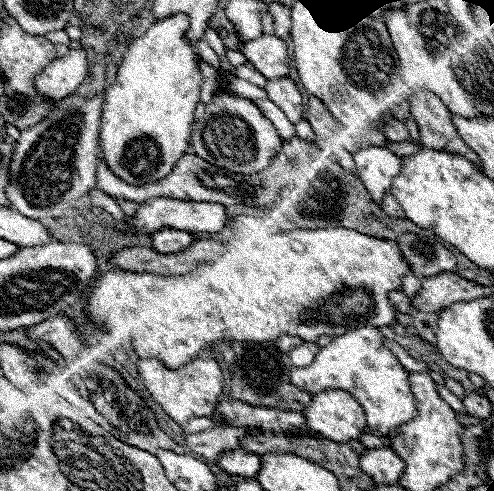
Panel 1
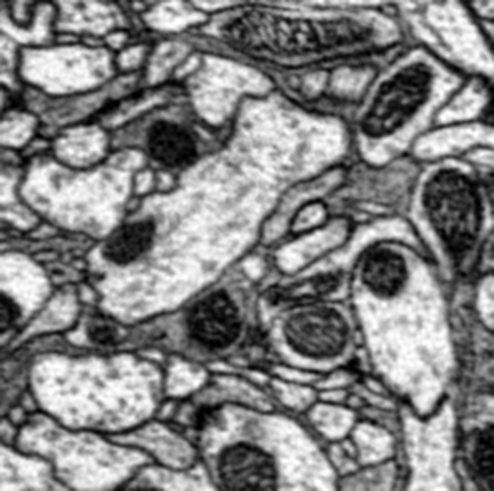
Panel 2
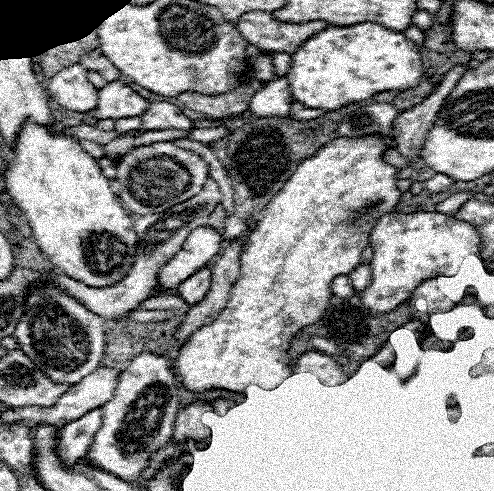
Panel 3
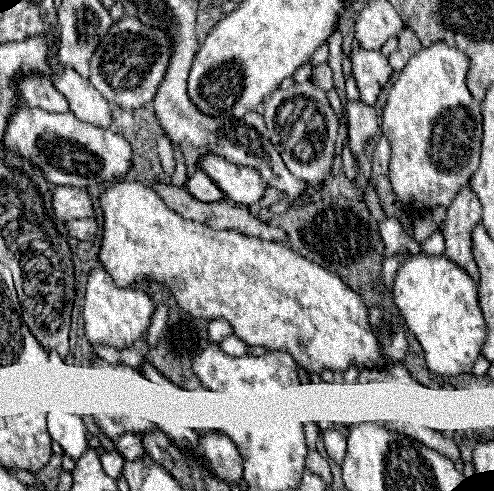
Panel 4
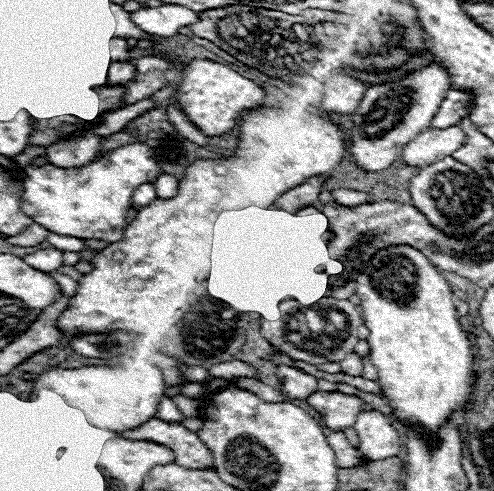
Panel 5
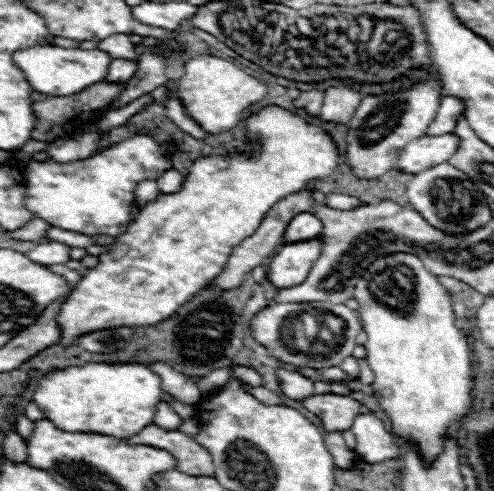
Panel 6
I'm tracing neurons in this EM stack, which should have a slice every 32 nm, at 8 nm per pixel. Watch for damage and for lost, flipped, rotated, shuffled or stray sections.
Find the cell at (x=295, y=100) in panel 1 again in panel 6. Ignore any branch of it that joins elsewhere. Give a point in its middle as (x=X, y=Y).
(x=295, y=387)

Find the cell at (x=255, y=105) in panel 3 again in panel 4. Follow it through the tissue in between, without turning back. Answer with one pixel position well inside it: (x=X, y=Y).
(x=397, y=241)

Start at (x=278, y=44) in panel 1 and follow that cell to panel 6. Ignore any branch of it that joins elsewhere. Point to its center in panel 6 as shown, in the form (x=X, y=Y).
(x=337, y=412)

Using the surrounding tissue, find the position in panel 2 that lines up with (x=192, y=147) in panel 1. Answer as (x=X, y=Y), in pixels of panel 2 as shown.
(x=345, y=304)

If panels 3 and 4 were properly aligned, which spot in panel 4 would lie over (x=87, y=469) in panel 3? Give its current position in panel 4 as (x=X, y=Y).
(x=3, y=104)

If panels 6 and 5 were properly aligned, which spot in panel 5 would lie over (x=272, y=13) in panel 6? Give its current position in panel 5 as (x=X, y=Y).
(x=269, y=18)

